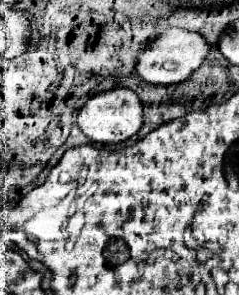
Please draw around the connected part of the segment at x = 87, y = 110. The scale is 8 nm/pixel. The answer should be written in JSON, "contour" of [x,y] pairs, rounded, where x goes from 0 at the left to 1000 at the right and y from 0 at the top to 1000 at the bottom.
{"contour":[[[477,295],[360,336],[351,356],[326,369],[318,410],[335,444],[385,478],[435,485],[435,492],[494,492],[494,485],[519,485],[594,431],[594,349],[552,302]]]}

